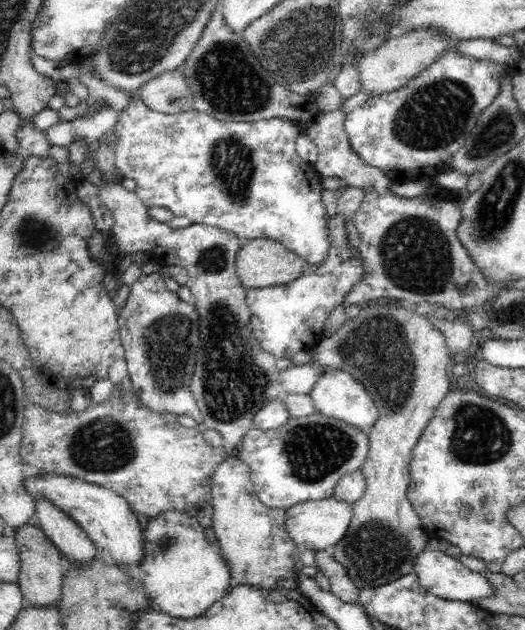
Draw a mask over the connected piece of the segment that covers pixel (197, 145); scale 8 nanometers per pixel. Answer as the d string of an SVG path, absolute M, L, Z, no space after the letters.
M132 95L128 100L125 109L122 109L116 116L114 154L117 169L121 170L122 176L127 179L134 179L136 182L136 194L139 199L149 207L165 207L173 213L174 217L187 217L191 224L203 224L210 227L217 227L230 234L234 234L241 242L253 239L271 239L277 241L285 248L293 251L293 254L303 260L308 265L321 266L326 261L330 249L330 242L327 236L328 216L325 206L322 204L322 176L314 164L303 161L298 157L296 141L301 137L299 129L287 119L273 118L260 119L246 122L245 120L219 120L211 115L200 111L189 109L175 113L173 115L159 113L149 109L145 102L137 95Z

